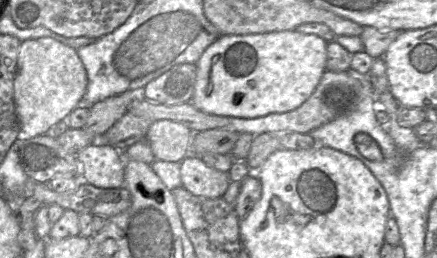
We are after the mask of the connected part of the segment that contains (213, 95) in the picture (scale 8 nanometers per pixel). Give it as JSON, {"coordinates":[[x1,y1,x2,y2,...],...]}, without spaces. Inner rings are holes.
{"coordinates":[[297,30,221,35,196,63,195,88,190,103,204,113,238,118,258,118,293,111,310,98,327,70,327,44,317,35,303,34]]}

